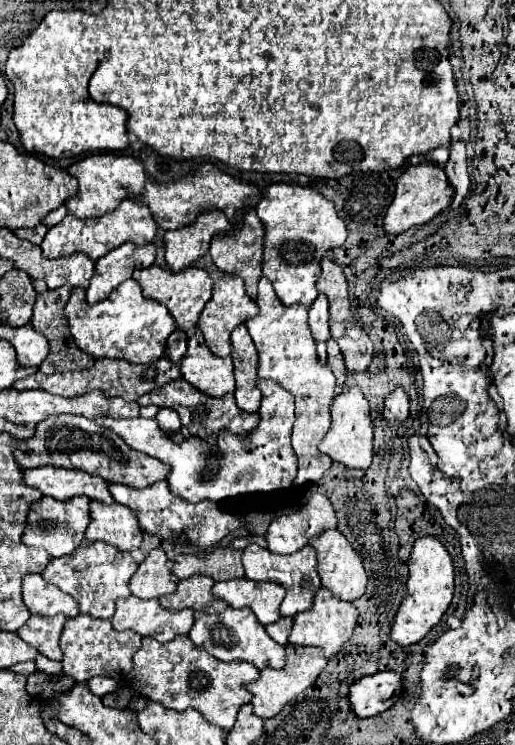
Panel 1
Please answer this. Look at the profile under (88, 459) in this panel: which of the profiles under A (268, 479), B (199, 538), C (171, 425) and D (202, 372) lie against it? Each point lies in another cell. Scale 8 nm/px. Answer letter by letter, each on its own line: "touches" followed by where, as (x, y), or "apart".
A: touches (134, 448)
B: touches (135, 486)
C: apart
D: apart

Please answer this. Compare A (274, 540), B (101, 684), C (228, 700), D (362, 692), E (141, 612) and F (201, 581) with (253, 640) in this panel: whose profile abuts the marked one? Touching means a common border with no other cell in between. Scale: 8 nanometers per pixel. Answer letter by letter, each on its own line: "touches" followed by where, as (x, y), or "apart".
A: apart
B: apart
C: touches (219, 658)
D: apart
E: touches (192, 623)
F: touches (209, 612)

